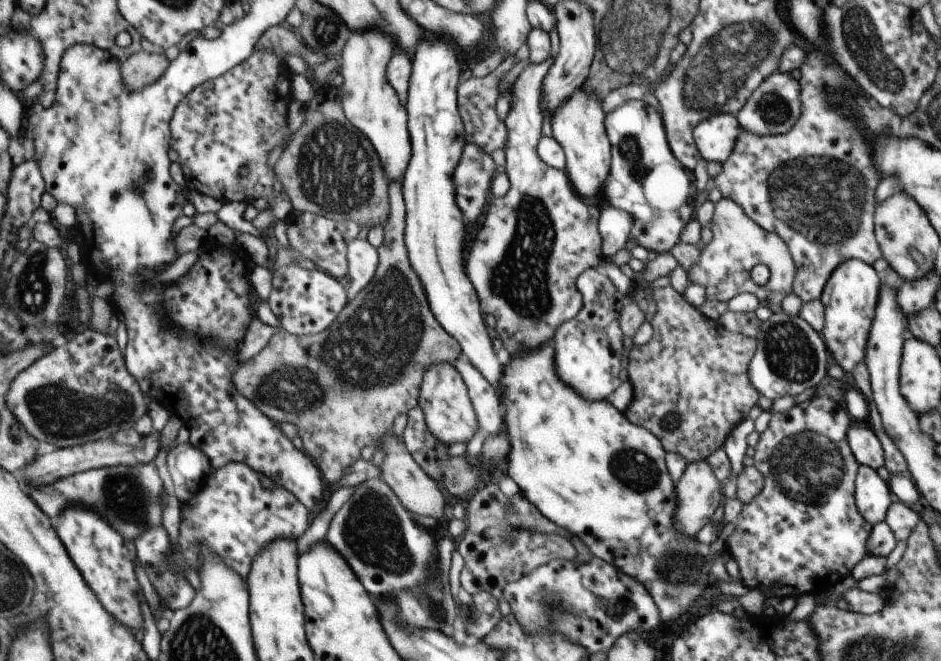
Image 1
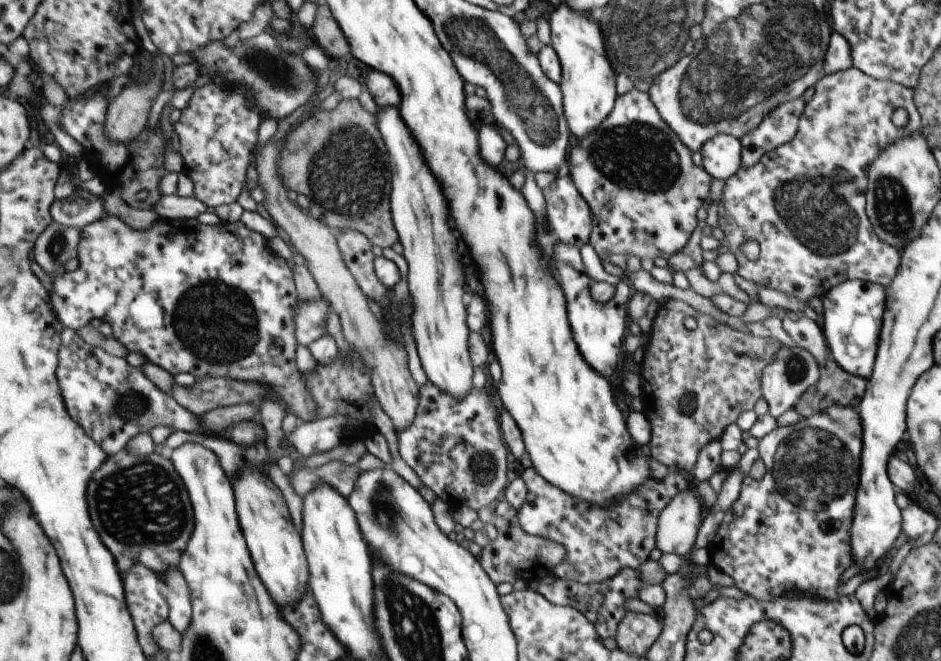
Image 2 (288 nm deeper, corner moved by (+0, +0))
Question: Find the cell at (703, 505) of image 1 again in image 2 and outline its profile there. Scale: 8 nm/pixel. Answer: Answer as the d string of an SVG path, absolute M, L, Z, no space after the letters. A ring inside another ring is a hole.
M693 490L677 494L671 504L659 514L655 548L663 554L685 556L697 538L705 510Z

